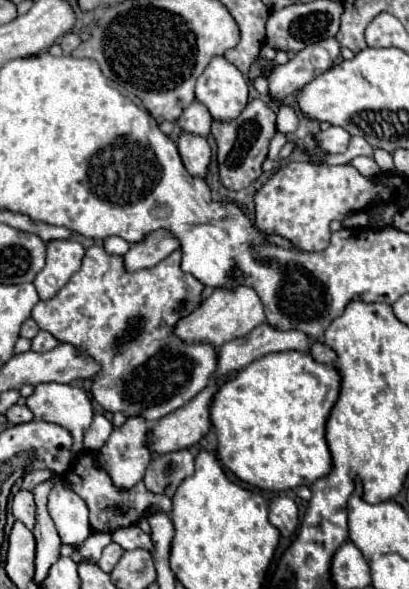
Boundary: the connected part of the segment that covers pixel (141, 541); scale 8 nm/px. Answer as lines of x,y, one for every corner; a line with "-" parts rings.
138,525
132,527
122,527
112,531
112,541
116,541
122,549
132,551
132,549
146,549
146,551
154,551
154,541
148,533
144,533

